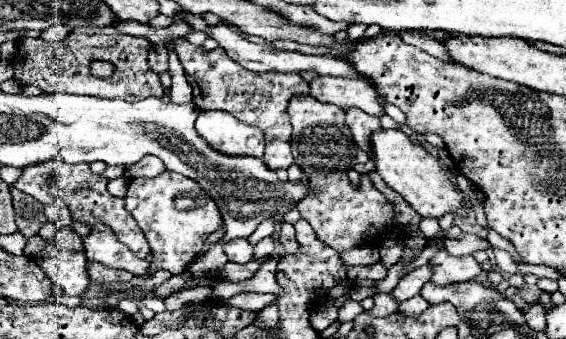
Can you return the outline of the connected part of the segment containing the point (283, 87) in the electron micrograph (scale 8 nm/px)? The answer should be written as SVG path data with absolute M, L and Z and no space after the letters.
M186 39L176 41L176 53L180 57L180 63L188 75L188 83L194 91L194 103L208 111L208 109L220 109L228 111L240 121L246 121L266 135L266 153L262 161L268 165L268 169L288 169L294 163L294 157L290 153L290 141L292 141L292 125L288 117L288 101L294 93L308 95L310 87L298 73L254 73L232 61L222 47L216 47L214 51L204 51L202 47L196 47L188 43Z

